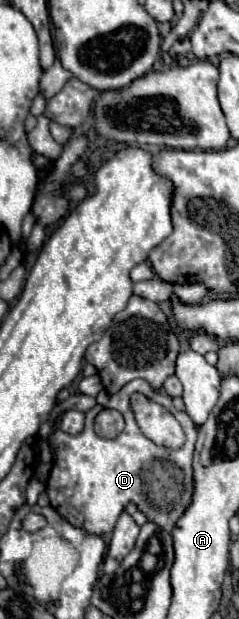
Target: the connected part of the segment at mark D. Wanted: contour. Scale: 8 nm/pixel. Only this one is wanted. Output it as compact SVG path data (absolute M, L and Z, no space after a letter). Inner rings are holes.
M144 380L128 382L120 392L110 396L106 408L118 410L126 420L124 432L114 440L100 438L92 430L94 416L102 410L102 406L94 406L92 410L86 412L86 426L80 436L71 436L59 429L52 434L52 444L56 446L56 458L50 470L50 482L46 486L46 492L50 496L50 506L72 526L84 530L86 534L102 536L112 532L124 506L128 502L134 502L138 510L146 514L146 518L152 524L160 526L166 532L172 532L174 524L192 502L192 492L194 492L192 454L196 442L194 422L188 418L186 412L178 412L172 406L172 398L168 394L156 392ZM134 392L144 392L150 400L160 402L164 408L172 412L172 416L182 424L186 432L186 442L182 448L170 450L170 448L156 446L142 432L136 430L130 410L130 396Z

